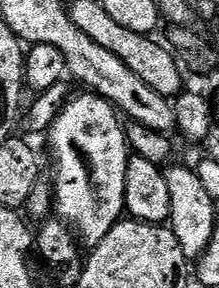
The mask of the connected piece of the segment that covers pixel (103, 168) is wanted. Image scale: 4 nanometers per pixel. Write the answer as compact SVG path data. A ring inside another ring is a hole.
M89 91L83 94L67 100L48 130L50 153L54 156L52 205L74 237L83 246L93 247L123 216L124 179L132 153L126 150L126 133L114 106Z

